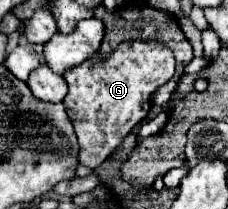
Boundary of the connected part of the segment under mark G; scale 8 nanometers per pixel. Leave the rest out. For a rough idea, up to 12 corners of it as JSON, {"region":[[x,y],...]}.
{"region":[[126,40],[64,72],[80,164],[146,118],[172,50]]}

